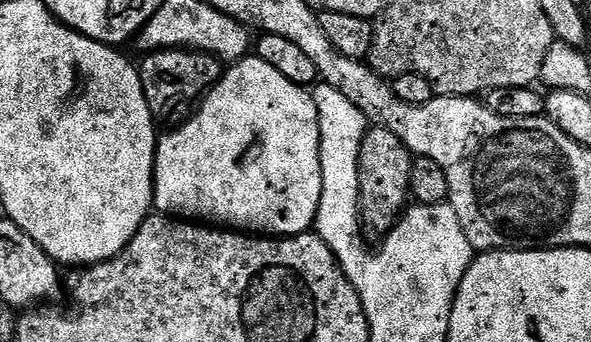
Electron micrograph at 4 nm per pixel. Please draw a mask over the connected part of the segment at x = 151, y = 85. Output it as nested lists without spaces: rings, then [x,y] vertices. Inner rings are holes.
[[[181,48],[178,50],[153,50],[143,55],[144,63],[139,63],[138,69],[140,71],[140,79],[142,80],[142,92],[146,96],[146,104],[150,104],[150,112],[157,123],[164,124],[164,122],[172,122],[168,124],[180,124],[185,121],[193,113],[194,107],[203,99],[204,95],[220,81],[222,73],[222,63],[219,58],[215,58],[212,54],[203,54],[200,50],[190,50],[187,48]]]

